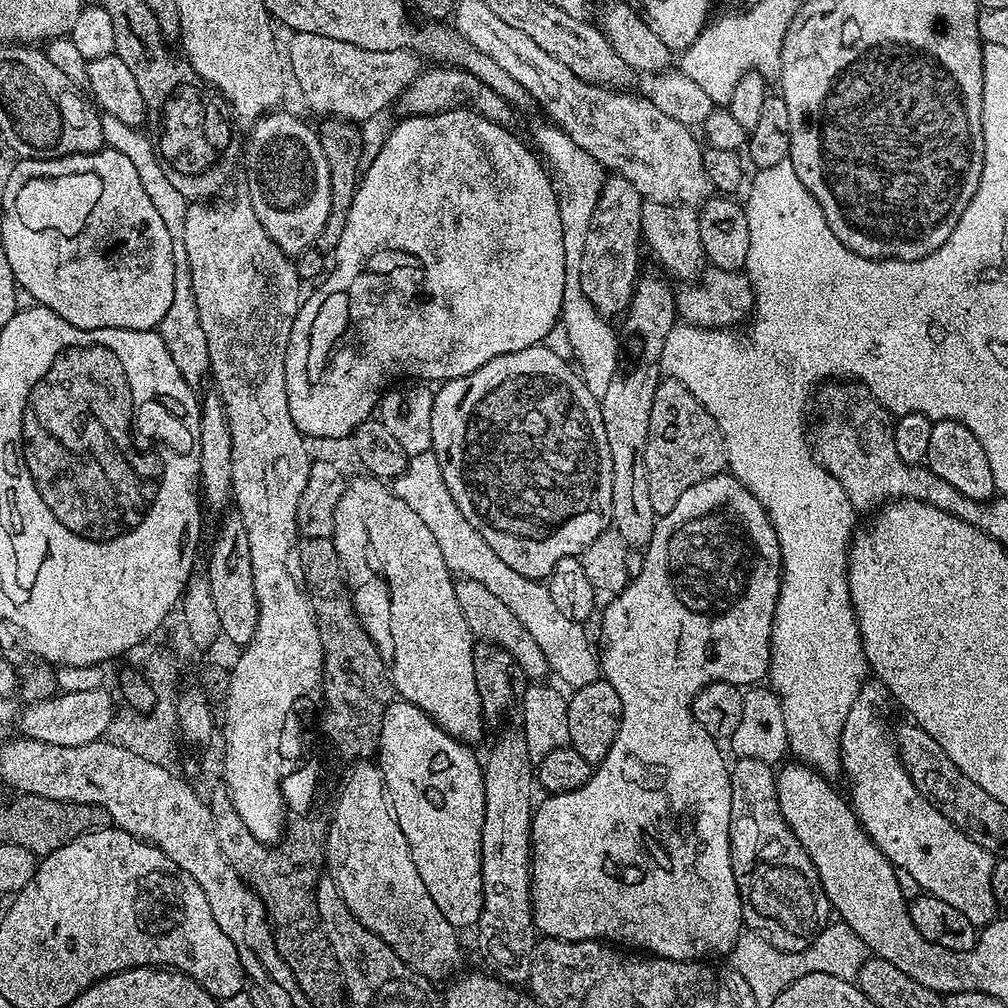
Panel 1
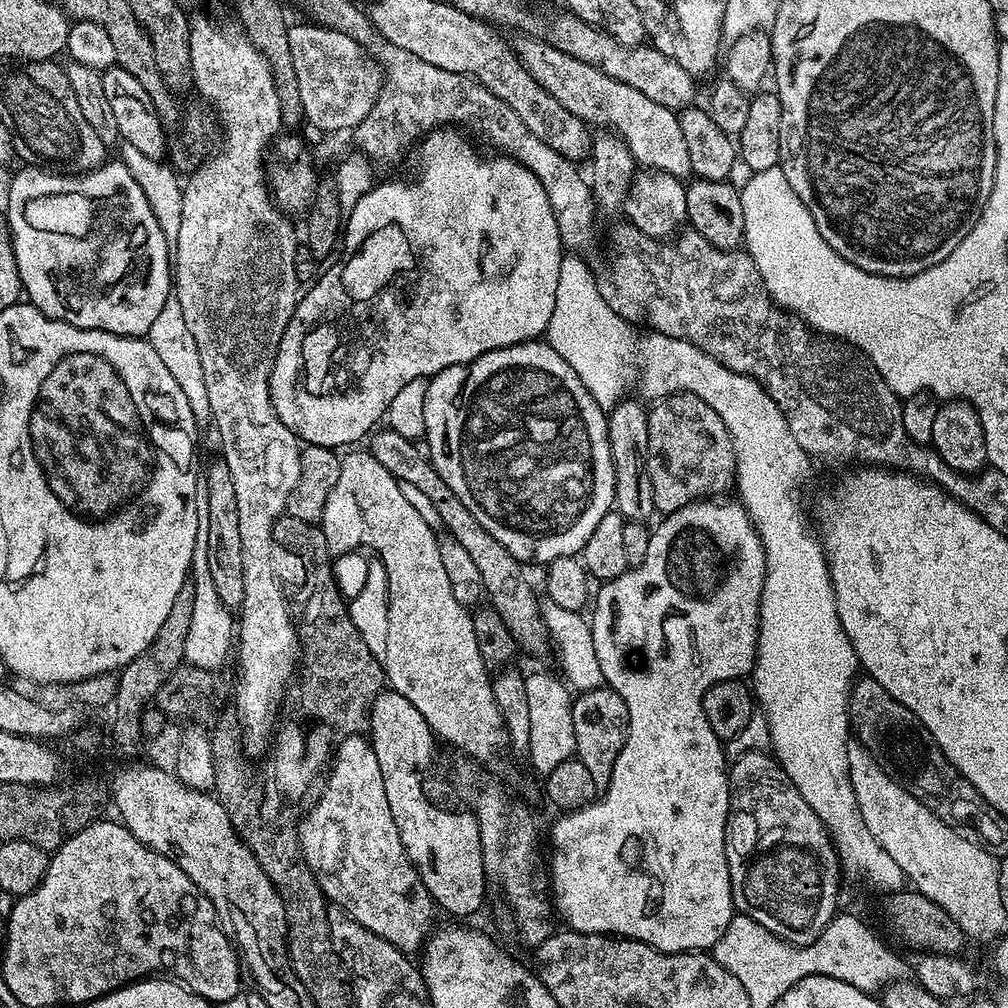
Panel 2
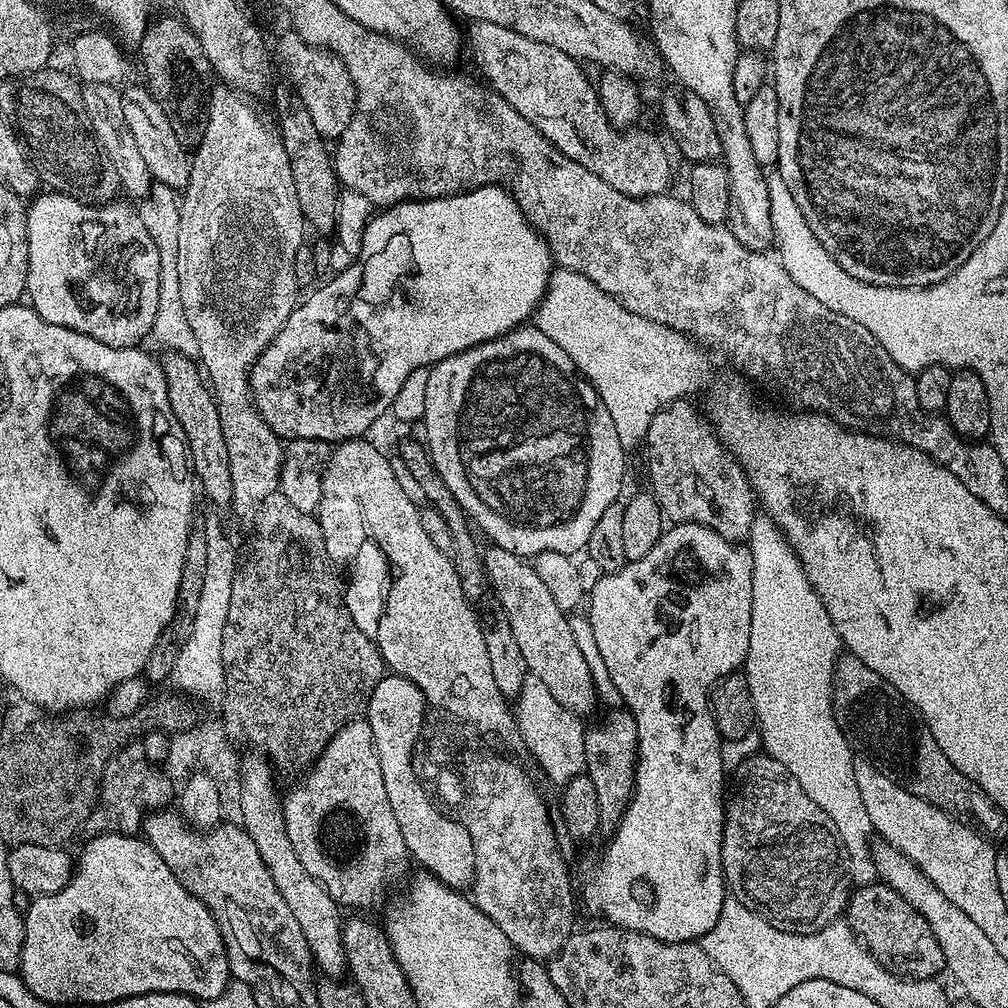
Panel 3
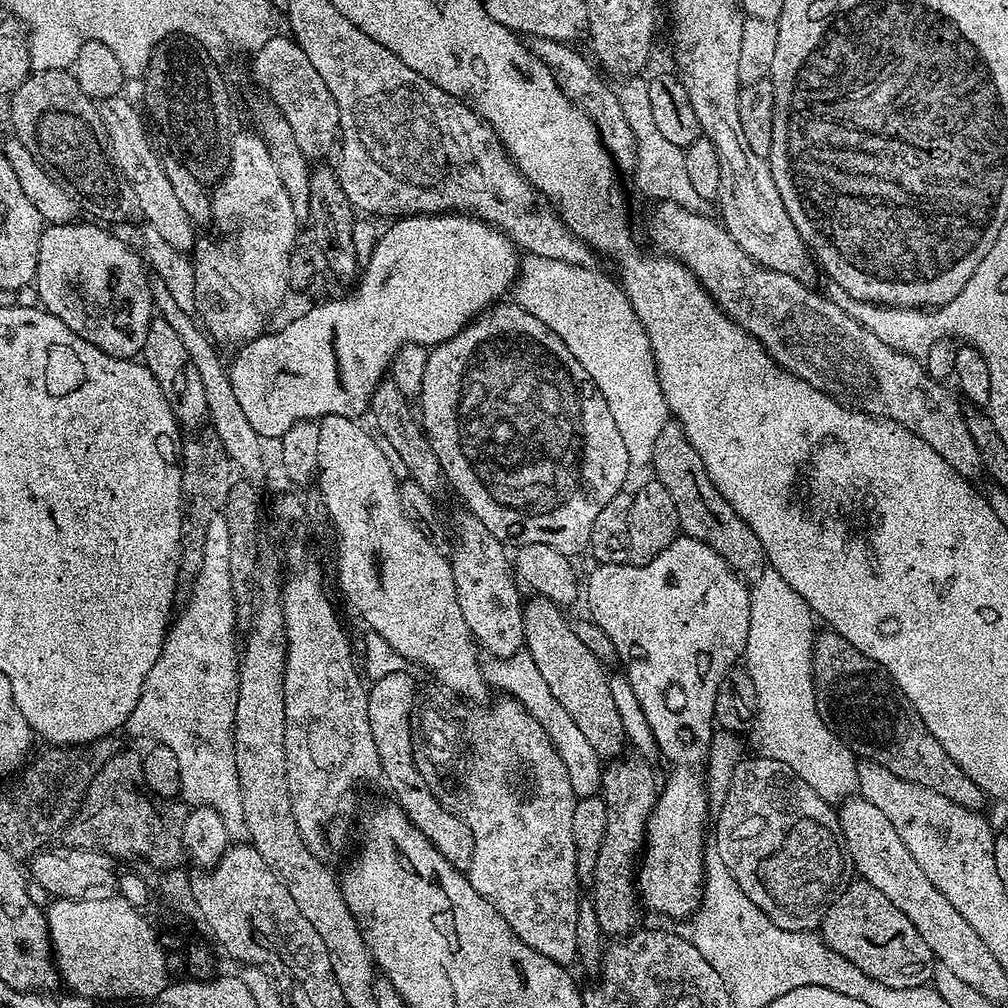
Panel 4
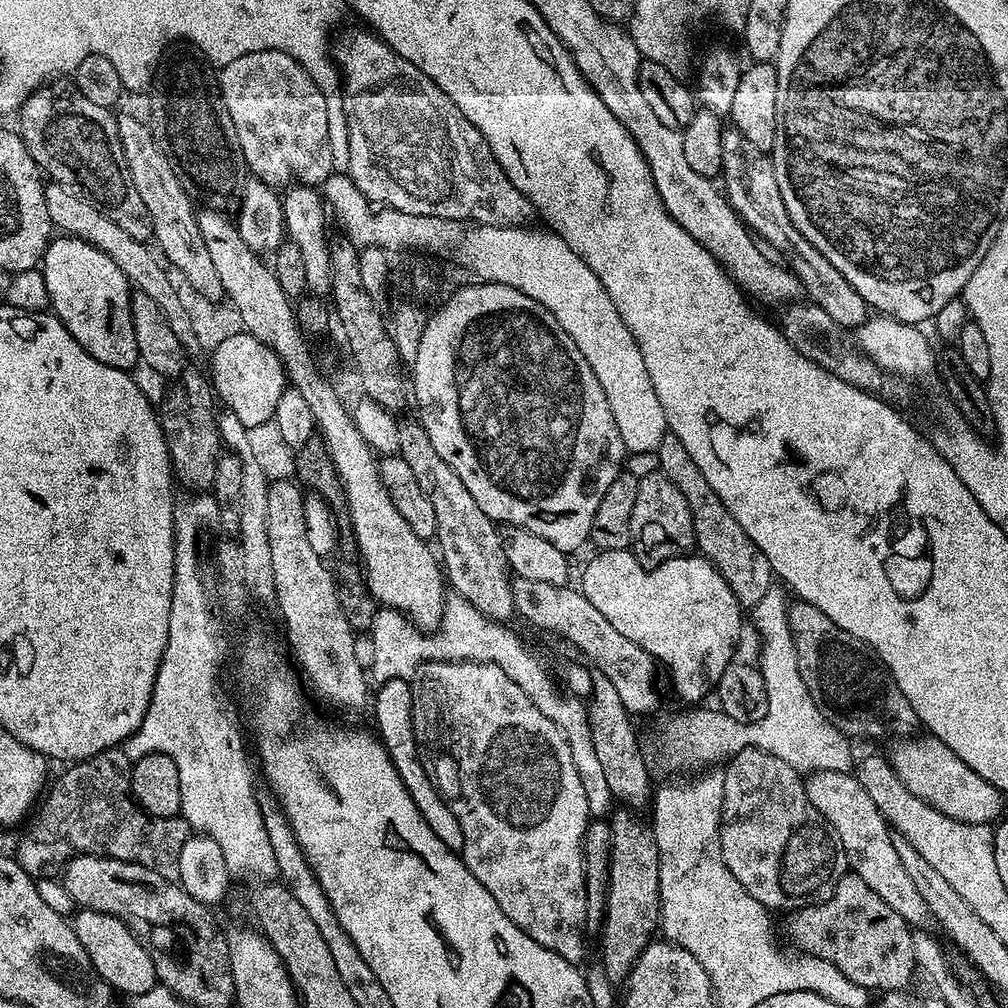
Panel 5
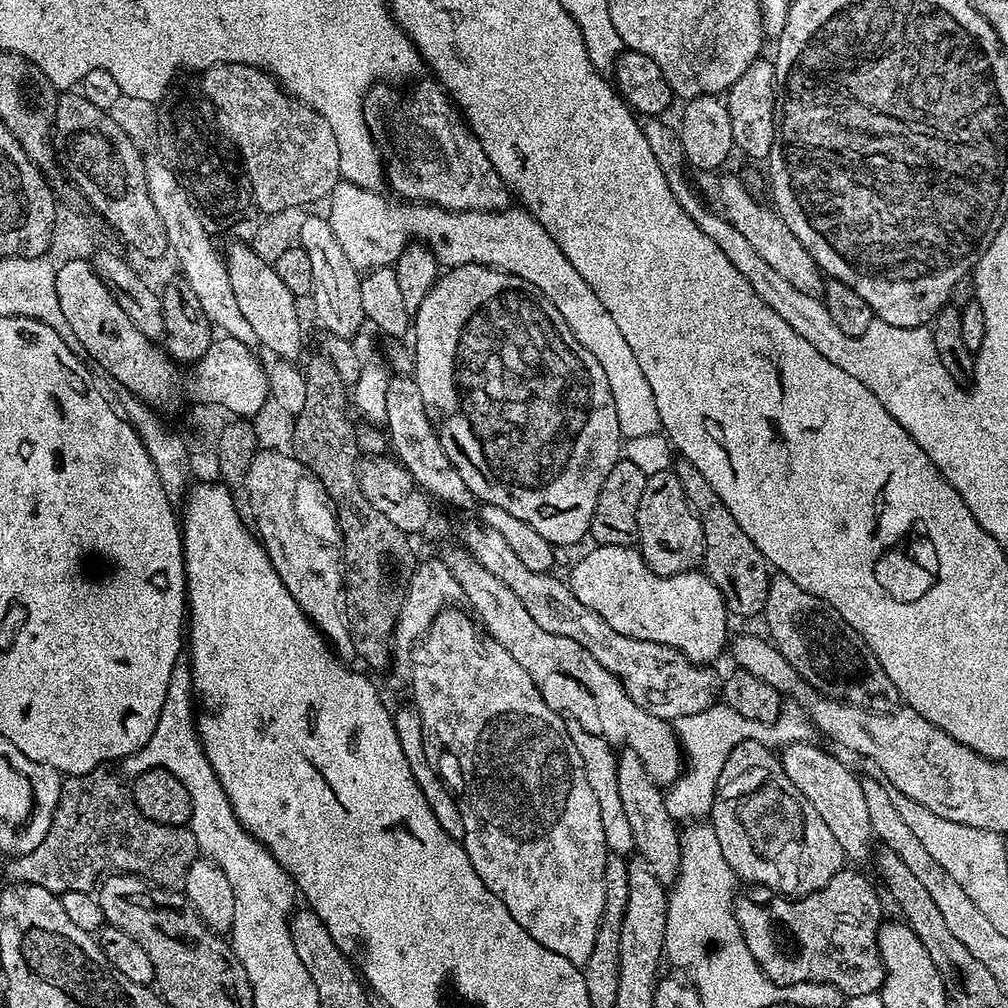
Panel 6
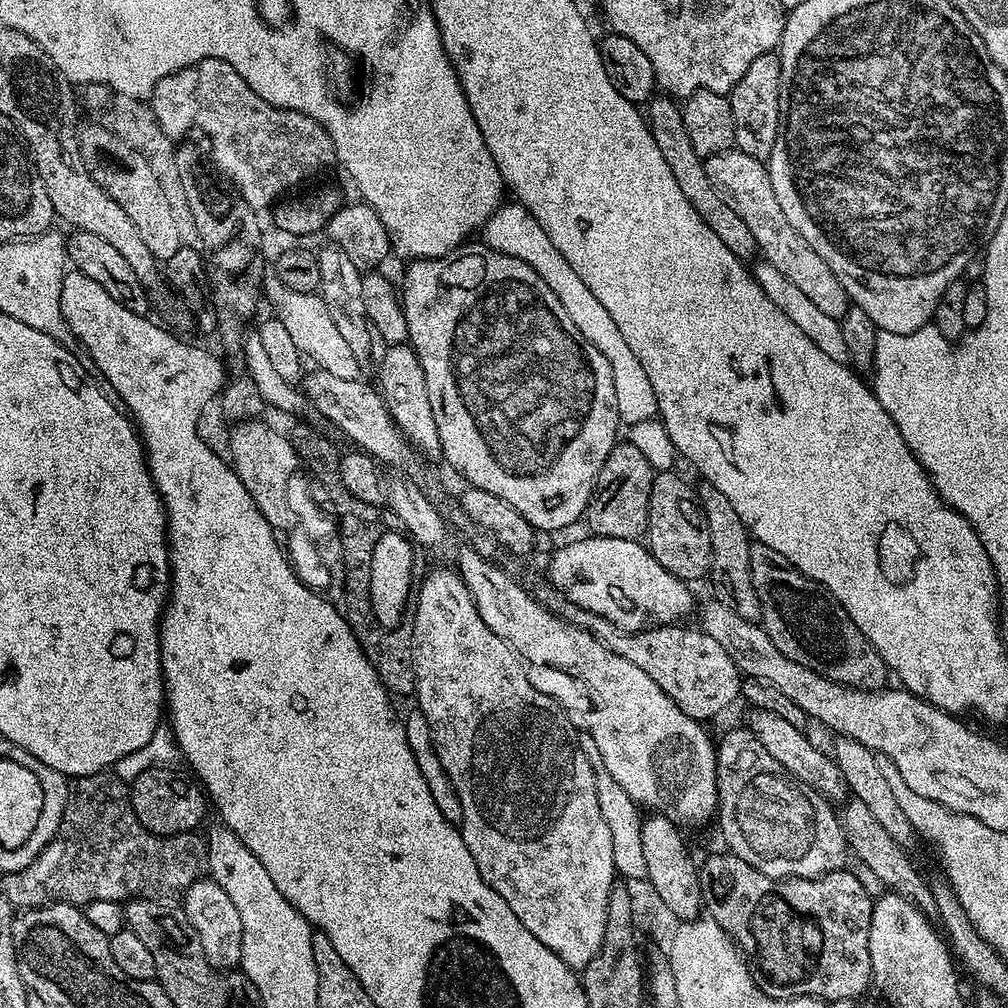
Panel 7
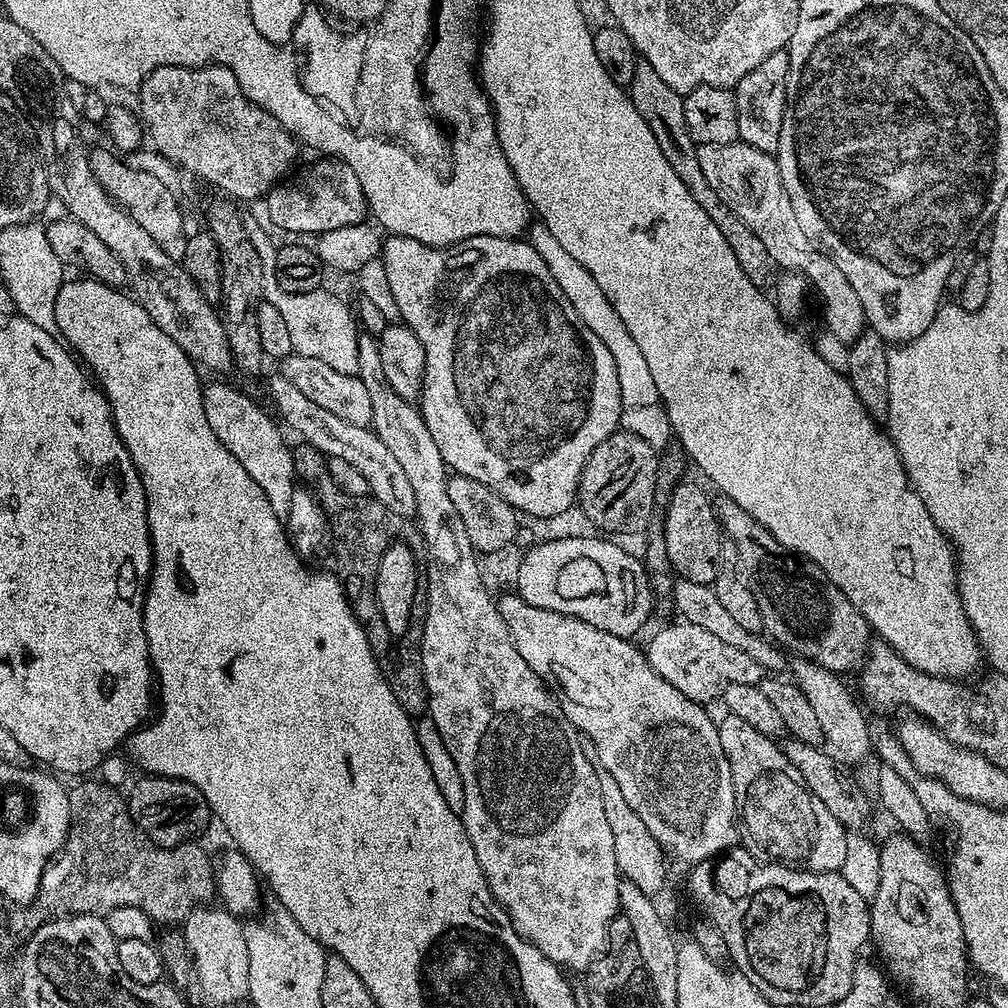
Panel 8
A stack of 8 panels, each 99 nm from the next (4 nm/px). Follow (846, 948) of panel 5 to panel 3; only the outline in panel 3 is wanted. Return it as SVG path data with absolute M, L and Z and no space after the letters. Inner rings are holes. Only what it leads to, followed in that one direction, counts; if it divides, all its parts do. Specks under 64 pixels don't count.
M877 882L857 887L848 897L846 923L851 926L852 935L880 965L900 976L930 980L945 971L942 946L938 946L938 938L934 938L934 930L926 926L926 918L922 918L906 898L890 886Z

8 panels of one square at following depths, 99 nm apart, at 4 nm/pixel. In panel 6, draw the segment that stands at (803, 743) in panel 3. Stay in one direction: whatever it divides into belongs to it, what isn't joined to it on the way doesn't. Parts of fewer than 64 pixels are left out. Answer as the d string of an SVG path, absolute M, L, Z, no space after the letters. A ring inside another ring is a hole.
M791 702L783 705L780 717L773 724L754 722L731 710L716 711L690 714L674 721L676 737L679 738L680 747L686 757L686 767L681 771L680 779L664 792L664 801L666 810L670 810L677 822L700 822L711 813L718 774L722 774L722 766L726 766L726 758L730 758L730 750L734 750L734 746L753 740L780 750L786 744L811 741L814 736L812 721L797 704Z

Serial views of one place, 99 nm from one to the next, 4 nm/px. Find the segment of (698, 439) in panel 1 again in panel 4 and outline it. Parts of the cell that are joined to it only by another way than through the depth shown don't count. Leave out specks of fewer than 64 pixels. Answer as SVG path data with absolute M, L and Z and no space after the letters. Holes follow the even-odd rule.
M669 422L662 426L662 434L658 434L654 442L650 468L656 471L653 472L655 479L660 480L670 492L677 506L677 522L683 535L710 546L710 550L718 553L741 578L755 578L765 571L766 561L758 534L754 534L734 506L730 506L730 502L718 494L714 482L710 482L710 474L706 474L706 466L702 466L702 458L698 458L698 450L690 446L680 424Z

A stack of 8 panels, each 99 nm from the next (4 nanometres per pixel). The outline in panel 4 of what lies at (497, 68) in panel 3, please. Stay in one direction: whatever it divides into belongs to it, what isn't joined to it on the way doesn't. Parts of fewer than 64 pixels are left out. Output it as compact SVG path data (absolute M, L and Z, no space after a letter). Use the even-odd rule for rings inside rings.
M535 37L530 44L531 50L554 74L558 86L572 99L591 120L596 121L596 128L604 139L604 144L612 154L619 169L629 170L636 167L636 135L630 130L630 122L626 122L626 114L622 114L622 106L618 102L615 91L592 69L593 61L572 49L571 43L563 40L547 40Z

